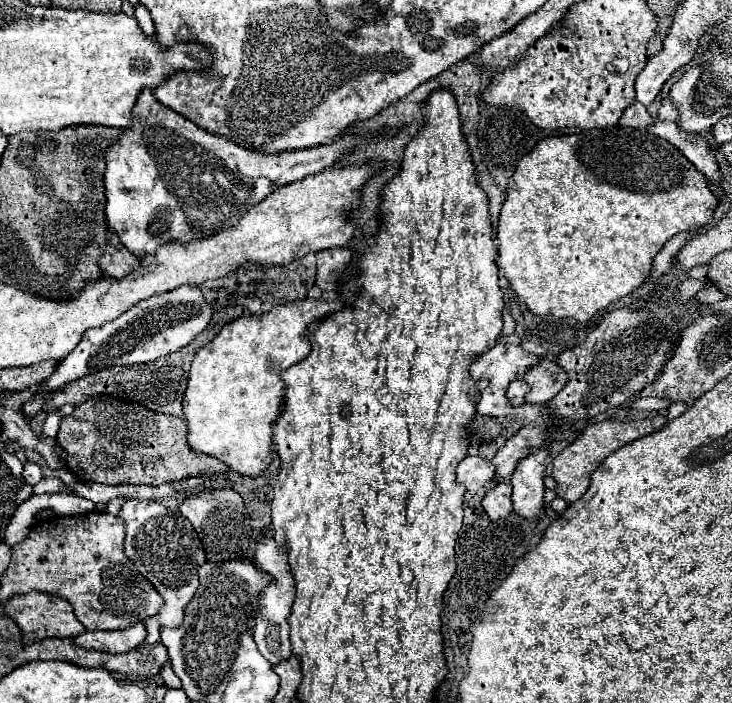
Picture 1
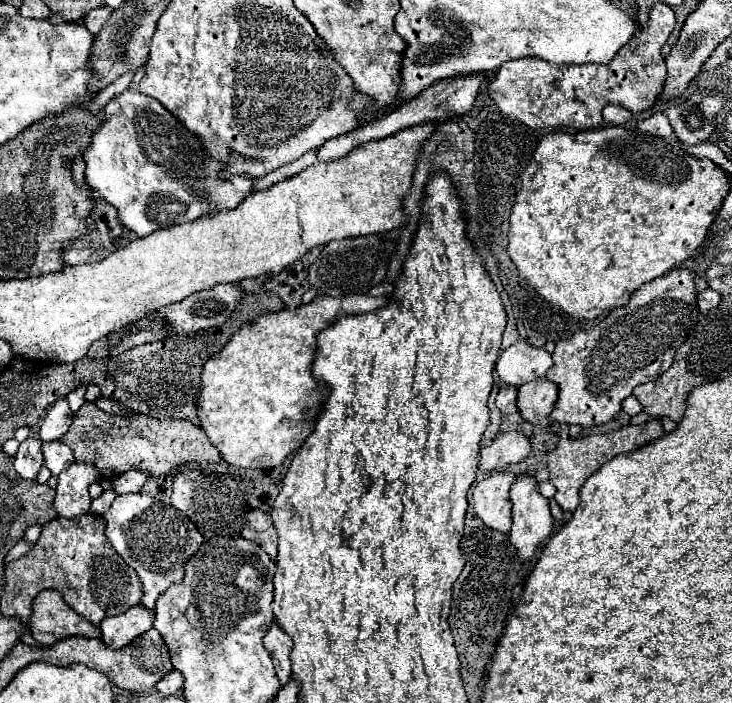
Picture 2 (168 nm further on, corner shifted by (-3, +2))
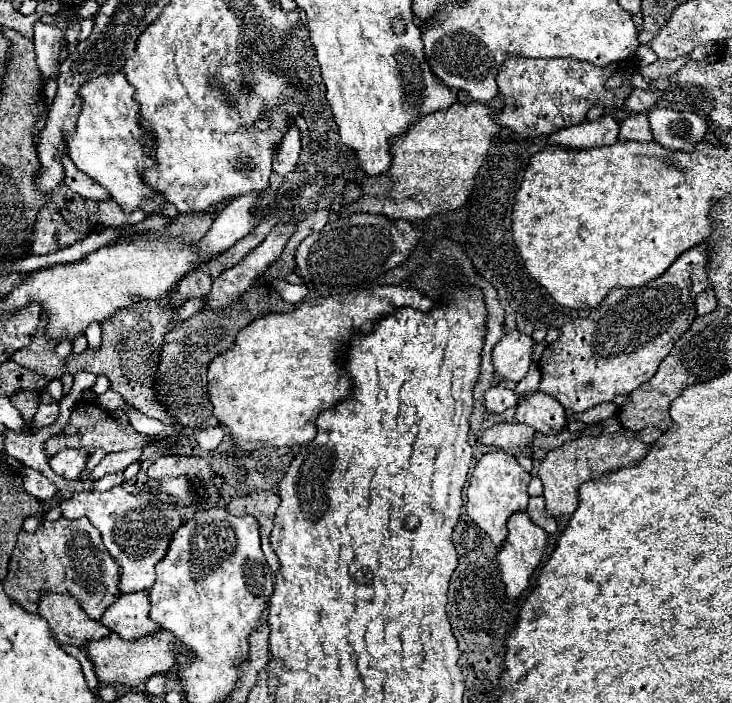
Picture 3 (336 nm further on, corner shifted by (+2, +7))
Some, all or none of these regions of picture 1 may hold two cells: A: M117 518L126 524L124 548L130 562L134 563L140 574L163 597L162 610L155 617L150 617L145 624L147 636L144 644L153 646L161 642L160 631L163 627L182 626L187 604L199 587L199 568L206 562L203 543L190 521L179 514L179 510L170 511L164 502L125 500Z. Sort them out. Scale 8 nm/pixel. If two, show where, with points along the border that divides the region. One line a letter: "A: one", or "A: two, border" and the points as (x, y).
A: one

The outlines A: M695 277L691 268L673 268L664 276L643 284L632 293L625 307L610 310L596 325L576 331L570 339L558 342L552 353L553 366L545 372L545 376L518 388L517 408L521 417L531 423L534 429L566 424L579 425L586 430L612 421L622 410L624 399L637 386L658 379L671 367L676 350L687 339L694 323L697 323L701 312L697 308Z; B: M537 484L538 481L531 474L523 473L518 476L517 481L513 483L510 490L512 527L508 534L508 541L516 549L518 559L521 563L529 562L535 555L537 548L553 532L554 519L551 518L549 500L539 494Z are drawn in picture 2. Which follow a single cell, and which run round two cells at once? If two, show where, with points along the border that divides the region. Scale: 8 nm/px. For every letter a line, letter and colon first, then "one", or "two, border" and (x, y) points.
A: two, border (543, 376), (553, 382), (558, 391), (555, 406), (549, 414), (553, 425)
B: one

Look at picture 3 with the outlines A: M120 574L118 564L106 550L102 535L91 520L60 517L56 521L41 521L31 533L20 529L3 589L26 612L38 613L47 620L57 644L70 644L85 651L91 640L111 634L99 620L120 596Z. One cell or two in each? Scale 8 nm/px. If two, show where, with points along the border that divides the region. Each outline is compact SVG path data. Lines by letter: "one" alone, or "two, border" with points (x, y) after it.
A: two, border (37, 612), (39, 596), (45, 590), (48, 590), (71, 595), (91, 619), (98, 621)

